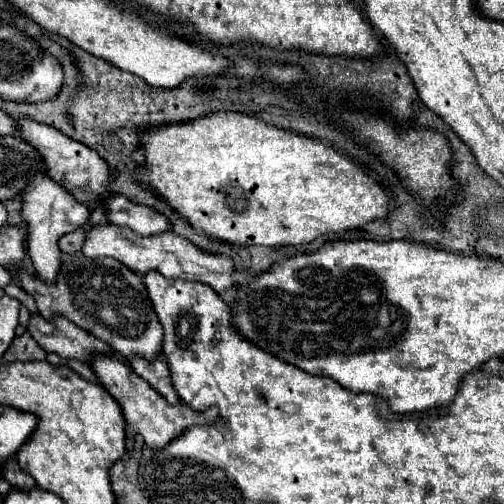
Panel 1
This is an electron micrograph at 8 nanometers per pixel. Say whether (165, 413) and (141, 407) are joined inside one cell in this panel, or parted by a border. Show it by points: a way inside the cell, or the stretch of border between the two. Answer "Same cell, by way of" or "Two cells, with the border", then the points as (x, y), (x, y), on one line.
Same cell, by way of (153, 413)

